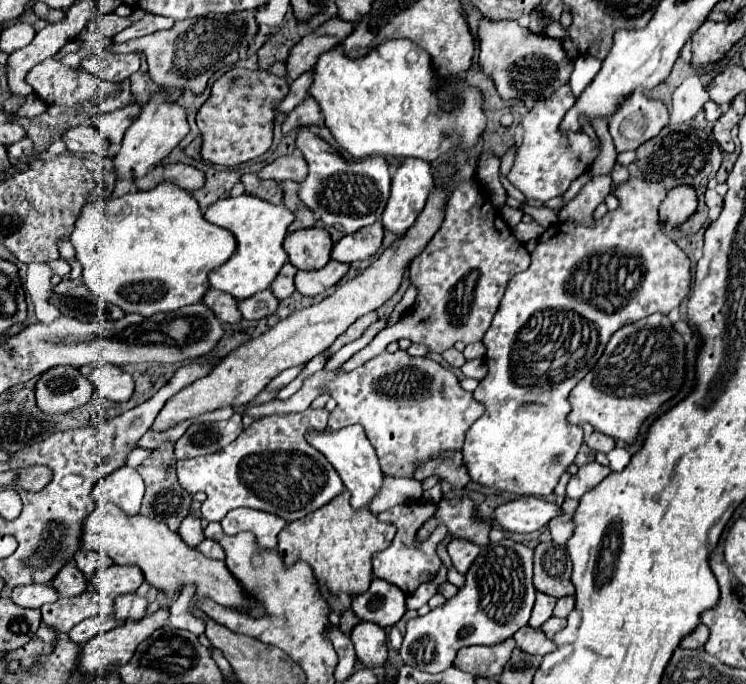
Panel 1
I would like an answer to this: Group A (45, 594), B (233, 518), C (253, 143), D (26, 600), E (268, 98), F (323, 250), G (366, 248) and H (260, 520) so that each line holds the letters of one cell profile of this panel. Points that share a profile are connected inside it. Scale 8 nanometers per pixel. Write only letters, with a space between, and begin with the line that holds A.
A D
B H
C E
F
G

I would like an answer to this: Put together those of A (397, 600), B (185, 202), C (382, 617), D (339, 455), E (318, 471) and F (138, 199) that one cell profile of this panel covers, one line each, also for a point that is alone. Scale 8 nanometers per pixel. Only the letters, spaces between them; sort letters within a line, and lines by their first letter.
A C
B F
D
E

